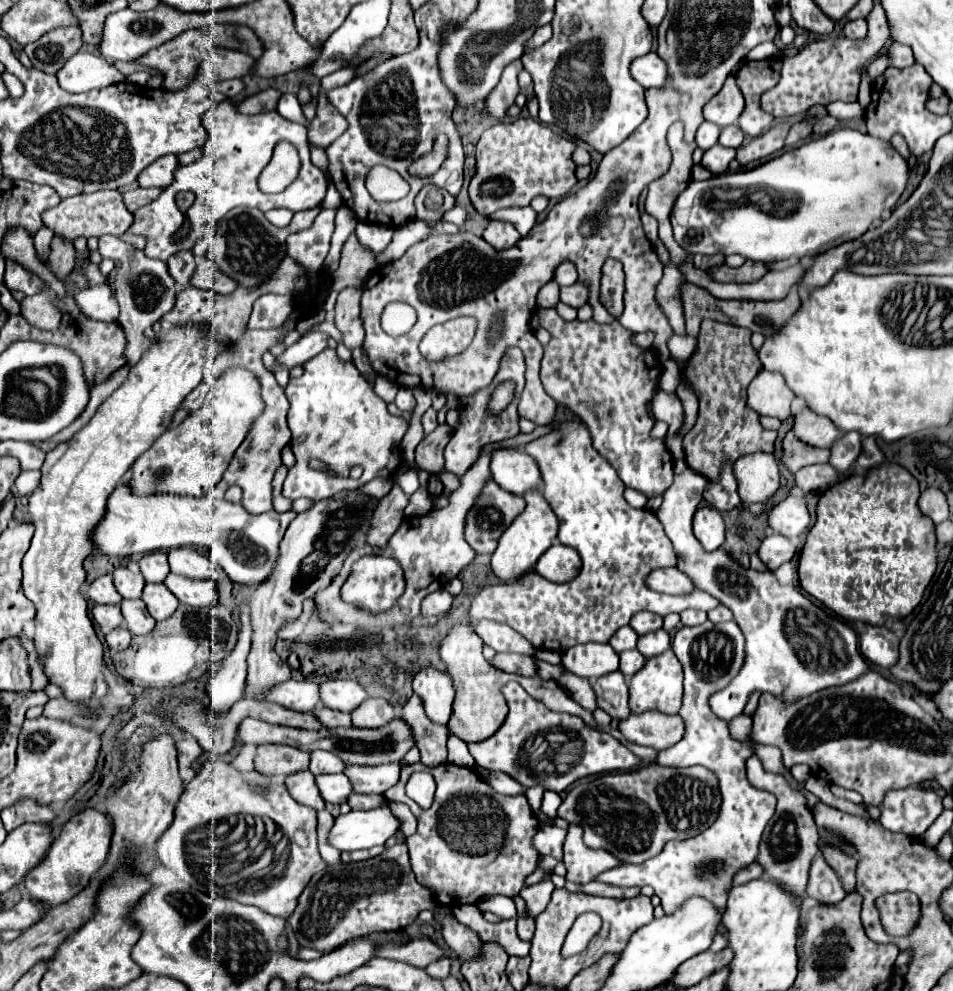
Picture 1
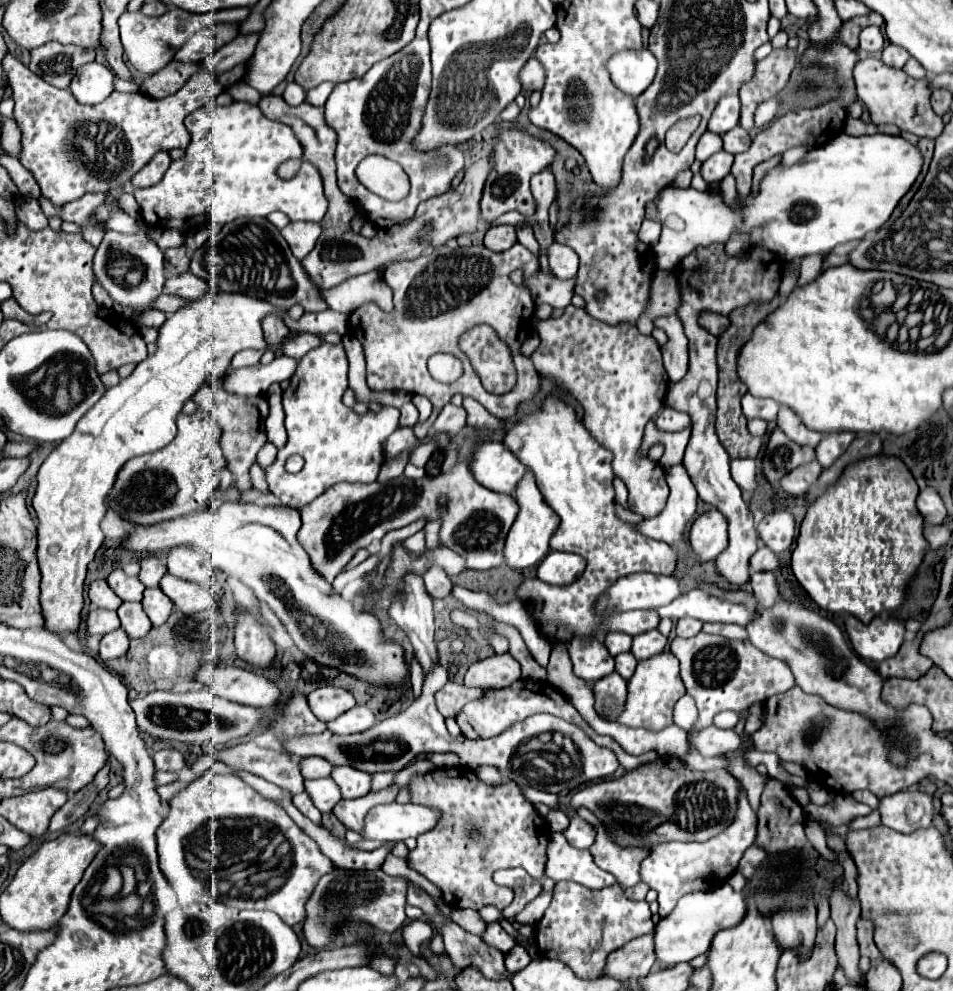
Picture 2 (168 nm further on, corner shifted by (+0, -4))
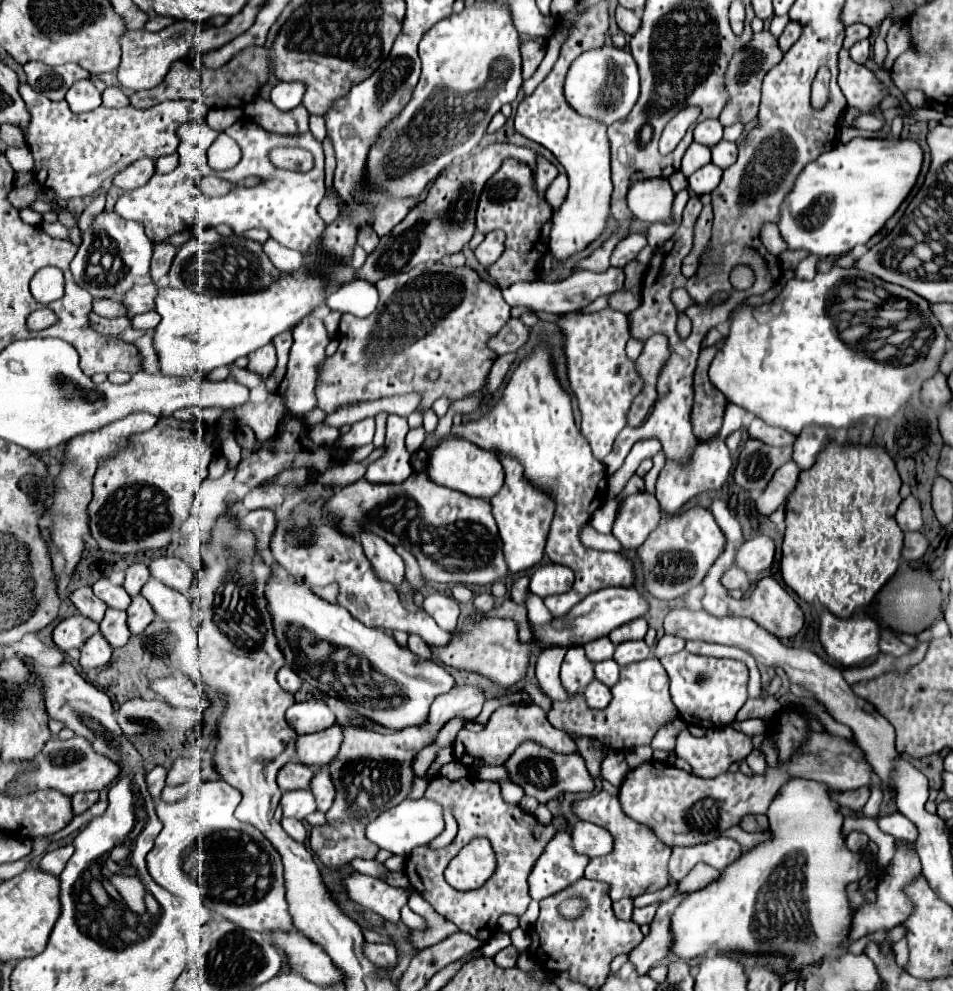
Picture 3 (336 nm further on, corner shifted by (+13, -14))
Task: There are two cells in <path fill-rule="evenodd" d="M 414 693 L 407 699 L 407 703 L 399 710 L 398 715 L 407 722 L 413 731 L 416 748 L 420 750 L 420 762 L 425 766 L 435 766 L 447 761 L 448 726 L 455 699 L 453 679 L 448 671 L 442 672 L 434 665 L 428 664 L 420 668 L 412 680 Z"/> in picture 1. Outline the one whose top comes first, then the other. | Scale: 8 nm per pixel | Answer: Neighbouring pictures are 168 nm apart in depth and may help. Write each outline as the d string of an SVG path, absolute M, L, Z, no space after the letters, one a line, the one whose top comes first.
M432 664L424 665L413 677L412 690L422 699L424 712L432 723L448 724L455 699L453 679L448 671L442 672Z
M413 693L398 715L413 731L416 748L420 750L420 762L435 766L447 761L448 726L432 723L428 719L422 699Z

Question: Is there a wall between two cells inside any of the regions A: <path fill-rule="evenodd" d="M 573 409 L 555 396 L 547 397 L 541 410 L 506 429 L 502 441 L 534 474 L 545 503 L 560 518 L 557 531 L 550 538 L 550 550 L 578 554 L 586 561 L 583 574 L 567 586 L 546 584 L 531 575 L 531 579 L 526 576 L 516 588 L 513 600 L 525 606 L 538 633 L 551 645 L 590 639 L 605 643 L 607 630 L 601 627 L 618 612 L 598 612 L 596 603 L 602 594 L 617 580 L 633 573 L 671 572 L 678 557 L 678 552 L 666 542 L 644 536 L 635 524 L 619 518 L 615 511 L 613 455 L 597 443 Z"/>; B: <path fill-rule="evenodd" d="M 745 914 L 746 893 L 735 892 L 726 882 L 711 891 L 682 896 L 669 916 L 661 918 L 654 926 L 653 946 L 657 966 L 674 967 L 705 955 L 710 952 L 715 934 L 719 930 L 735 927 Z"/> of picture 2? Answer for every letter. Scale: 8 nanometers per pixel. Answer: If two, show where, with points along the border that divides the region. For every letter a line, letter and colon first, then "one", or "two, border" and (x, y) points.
A: one
B: one

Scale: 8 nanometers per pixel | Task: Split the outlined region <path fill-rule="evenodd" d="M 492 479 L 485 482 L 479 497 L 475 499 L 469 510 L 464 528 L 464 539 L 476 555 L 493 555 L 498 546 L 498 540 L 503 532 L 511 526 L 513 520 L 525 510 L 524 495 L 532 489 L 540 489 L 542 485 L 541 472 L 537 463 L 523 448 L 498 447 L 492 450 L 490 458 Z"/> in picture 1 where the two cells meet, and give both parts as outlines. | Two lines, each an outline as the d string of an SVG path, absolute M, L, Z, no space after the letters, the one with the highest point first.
M498 447L490 458L492 480L511 494L524 496L532 489L540 489L541 472L537 463L523 448Z
M487 480L466 516L464 539L476 552L476 555L493 555L500 536L511 526L513 520L525 510L525 506L524 496L511 494L511 492L500 488L494 480Z

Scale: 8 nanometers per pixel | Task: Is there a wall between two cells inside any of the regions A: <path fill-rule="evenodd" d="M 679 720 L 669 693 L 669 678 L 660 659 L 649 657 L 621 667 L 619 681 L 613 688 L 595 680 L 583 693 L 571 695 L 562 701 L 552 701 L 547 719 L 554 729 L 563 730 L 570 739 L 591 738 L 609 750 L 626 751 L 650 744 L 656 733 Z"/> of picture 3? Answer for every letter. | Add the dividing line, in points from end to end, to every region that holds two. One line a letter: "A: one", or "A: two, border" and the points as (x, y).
A: two, border (611, 689), (611, 699), (603, 708), (590, 707), (585, 702), (582, 693)

